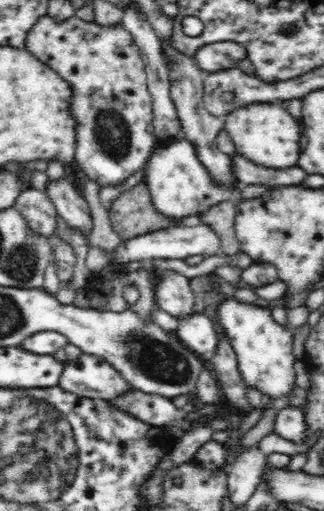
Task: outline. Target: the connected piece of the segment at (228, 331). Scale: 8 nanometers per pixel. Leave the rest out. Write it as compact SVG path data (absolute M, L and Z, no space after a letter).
M227 297L217 309L219 324L236 353L238 370L247 387L255 387L268 399L287 398L295 387L292 332L275 322L271 310L261 302L247 304Z

